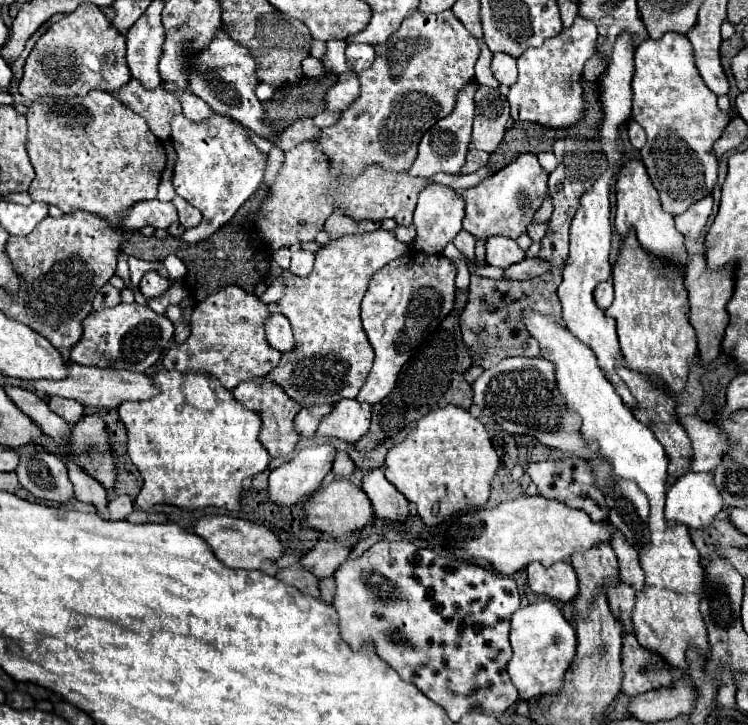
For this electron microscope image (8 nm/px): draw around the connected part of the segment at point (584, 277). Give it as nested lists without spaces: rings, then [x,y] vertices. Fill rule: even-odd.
[[[608,169],[596,183],[594,189],[584,193],[580,199],[580,209],[572,221],[570,227],[570,257],[564,267],[564,281],[558,287],[558,297],[562,301],[562,315],[566,321],[568,331],[578,337],[584,345],[588,345],[596,359],[598,367],[604,371],[608,381],[614,385],[616,393],[622,397],[622,401],[628,407],[634,407],[634,397],[630,395],[628,387],[618,379],[614,367],[616,361],[622,359],[620,347],[618,347],[618,335],[616,335],[616,321],[612,317],[606,317],[604,311],[594,301],[594,289],[598,283],[610,279],[612,265],[608,261],[610,253],[610,241],[612,241],[612,227],[610,227],[610,179],[612,169]]]

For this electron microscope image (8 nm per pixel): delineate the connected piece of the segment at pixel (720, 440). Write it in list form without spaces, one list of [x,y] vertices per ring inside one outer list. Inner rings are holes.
[[[692,415],[680,419],[680,423],[686,429],[688,437],[692,439],[692,447],[694,447],[692,471],[714,473],[722,457],[730,451],[732,443],[728,443],[728,435],[722,433],[718,427]]]

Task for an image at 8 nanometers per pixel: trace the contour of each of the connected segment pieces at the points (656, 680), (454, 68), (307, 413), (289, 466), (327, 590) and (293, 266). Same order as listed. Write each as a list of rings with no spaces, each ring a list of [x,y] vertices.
[[[624,635],[622,669],[622,691],[630,697],[672,683],[672,671],[668,663],[660,655],[640,647],[634,635]]]
[[[414,11],[404,19],[402,27],[388,39],[388,43],[376,45],[376,59],[370,69],[362,71],[360,85],[362,93],[354,105],[338,119],[338,123],[320,129],[314,145],[326,155],[330,163],[330,175],[360,175],[364,169],[378,165],[390,173],[404,173],[412,167],[416,159],[416,149],[420,137],[452,113],[458,93],[474,81],[474,63],[480,55],[476,37],[460,23],[452,11],[442,11],[436,15]]]
[[[318,405],[318,407],[304,407],[294,421],[294,429],[296,433],[300,433],[300,437],[312,437],[318,429],[318,423],[324,415],[328,415],[328,411],[332,411],[332,405]]]
[[[320,443],[320,445],[312,445],[312,447],[302,449],[292,461],[270,471],[270,485],[268,485],[270,501],[280,507],[292,507],[300,501],[306,501],[312,493],[318,491],[322,479],[330,473],[334,457],[336,457],[336,449],[332,443]]]
[[[328,577],[328,579],[320,579],[320,591],[322,591],[322,601],[330,605],[330,603],[334,601],[334,591],[336,591],[334,579],[332,579],[332,577]]]
[[[294,249],[292,263],[290,263],[290,273],[298,275],[298,277],[306,277],[306,275],[312,273],[312,267],[314,267],[314,253]]]

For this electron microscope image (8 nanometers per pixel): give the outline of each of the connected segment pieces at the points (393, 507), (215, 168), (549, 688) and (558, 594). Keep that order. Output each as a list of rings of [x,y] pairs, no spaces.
[[[372,469],[368,475],[364,475],[362,489],[370,497],[376,517],[386,519],[390,523],[404,523],[408,519],[408,515],[410,515],[410,503],[384,477],[382,469]]]
[[[218,113],[212,115],[212,121],[208,119],[208,123],[192,123],[184,119],[184,115],[178,115],[172,121],[170,137],[178,153],[172,179],[174,189],[202,213],[202,223],[180,235],[182,243],[194,245],[208,239],[214,231],[228,223],[260,187],[266,169],[266,155],[256,149],[248,137],[248,131],[240,123]]]
[[[550,599],[520,607],[512,615],[510,643],[514,653],[508,661],[508,673],[522,699],[558,693],[562,689],[564,673],[576,655],[576,631]]]
[[[530,563],[526,571],[528,585],[538,595],[548,595],[556,601],[568,603],[578,593],[578,579],[570,563],[556,563],[548,569],[540,563]]]

